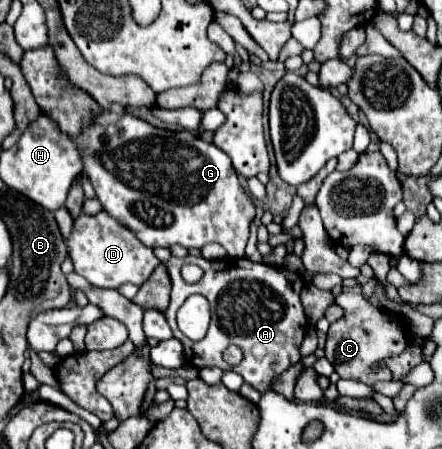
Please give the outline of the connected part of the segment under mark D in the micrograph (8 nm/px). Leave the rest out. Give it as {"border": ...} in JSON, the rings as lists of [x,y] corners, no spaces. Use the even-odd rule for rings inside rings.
{"border":[[[99,211],[97,215],[81,213],[73,223],[73,231],[67,239],[67,245],[69,257],[75,265],[75,273],[79,273],[97,287],[107,289],[117,289],[125,283],[141,287],[151,277],[155,267],[161,263],[155,257],[153,249],[145,247],[127,227],[117,223],[107,211]]]}

